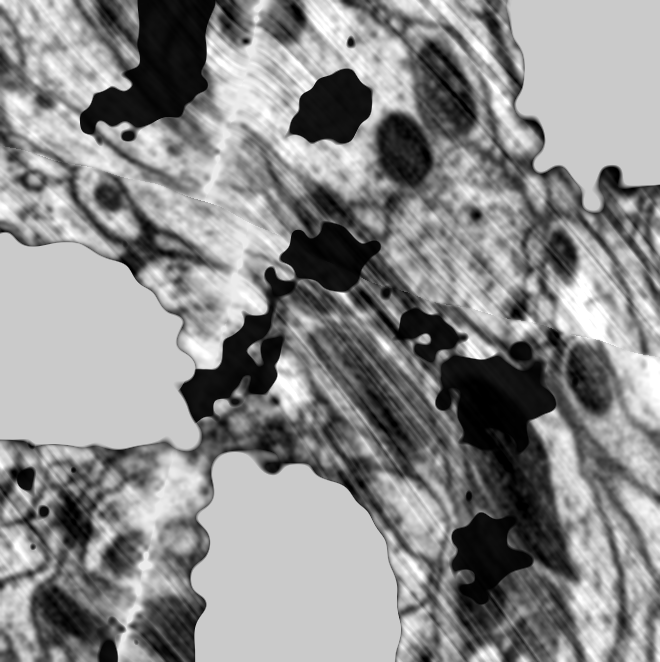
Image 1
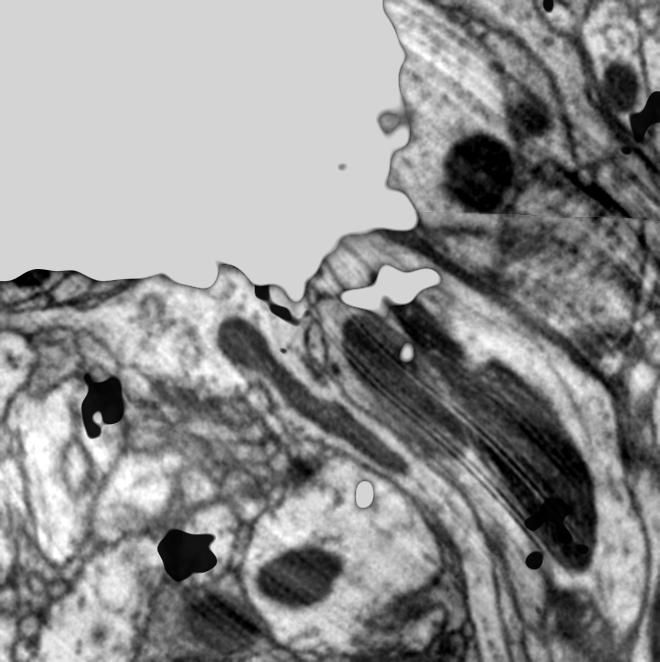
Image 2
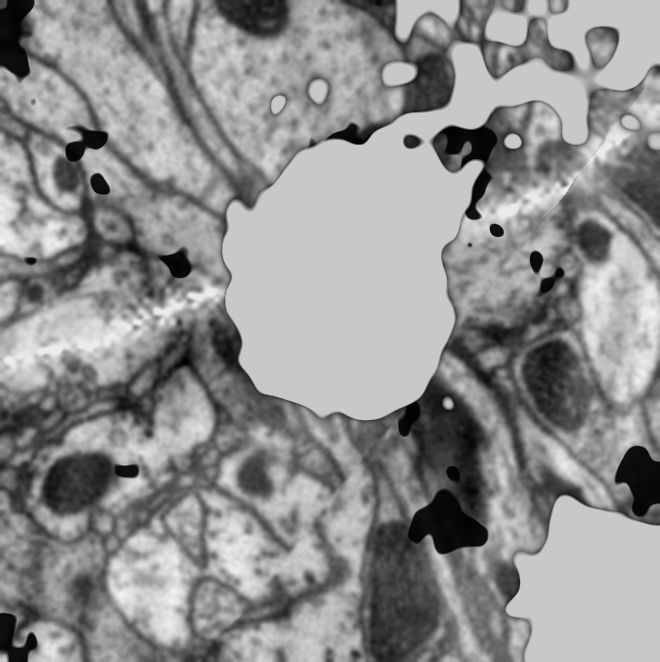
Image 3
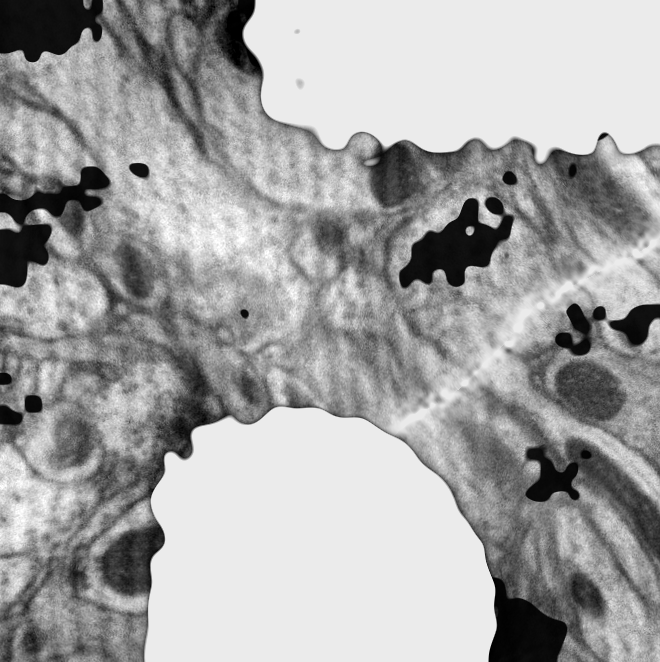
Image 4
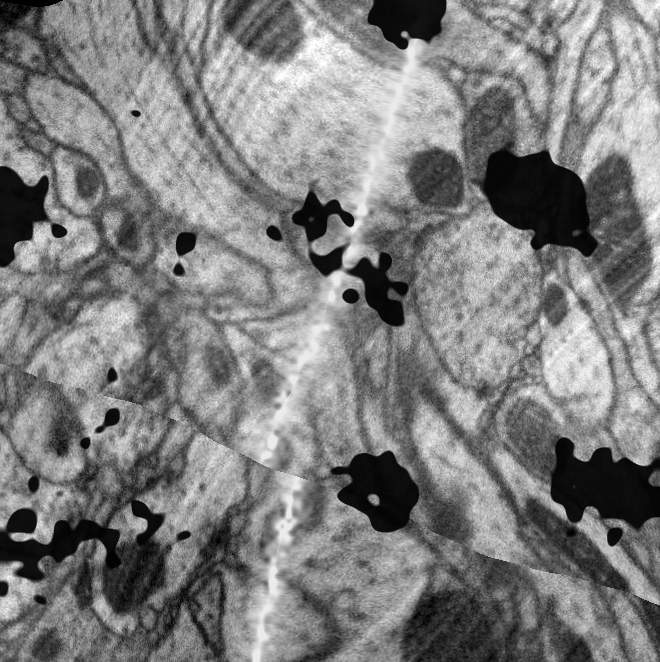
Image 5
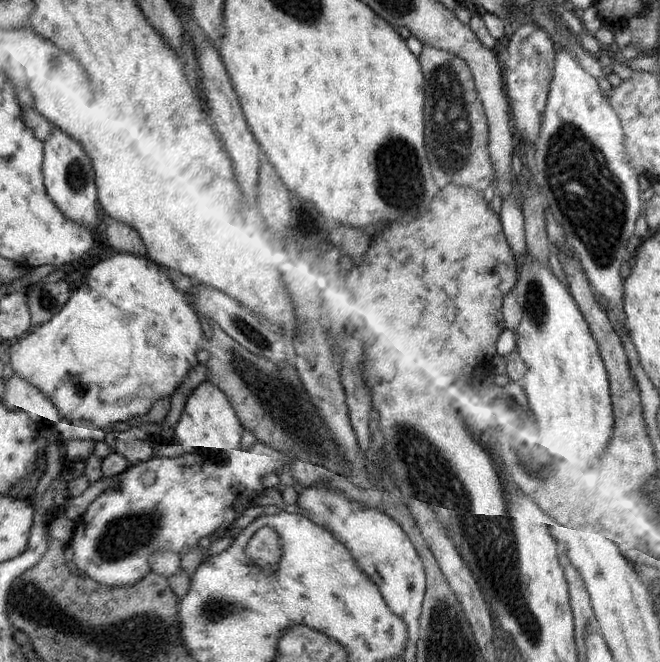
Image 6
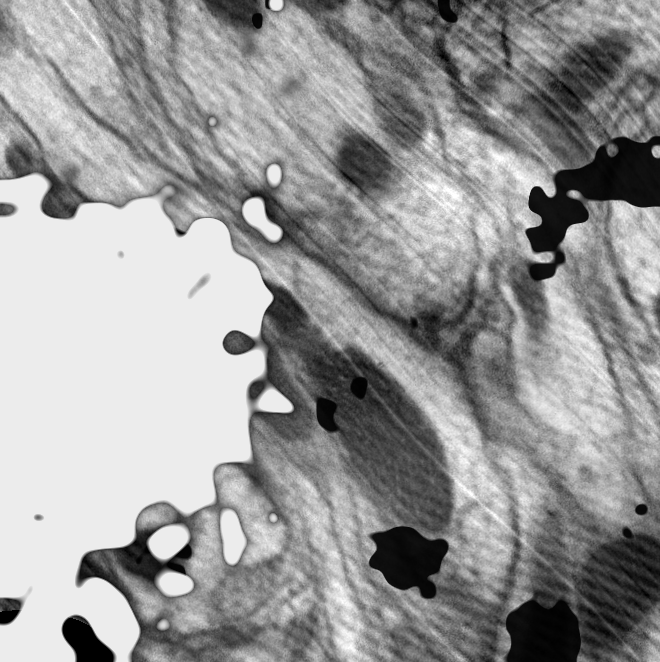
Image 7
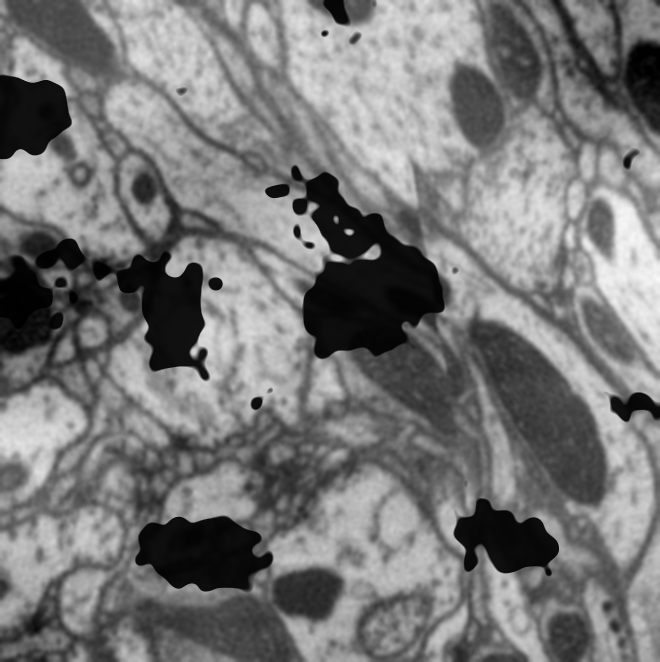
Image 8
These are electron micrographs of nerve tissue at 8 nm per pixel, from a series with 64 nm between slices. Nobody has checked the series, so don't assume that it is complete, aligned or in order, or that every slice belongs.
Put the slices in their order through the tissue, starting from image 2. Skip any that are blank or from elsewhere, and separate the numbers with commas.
2, 7, 8, 1, 6, 3, 5, 4

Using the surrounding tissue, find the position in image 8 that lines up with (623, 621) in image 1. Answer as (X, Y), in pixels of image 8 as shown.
(653, 547)

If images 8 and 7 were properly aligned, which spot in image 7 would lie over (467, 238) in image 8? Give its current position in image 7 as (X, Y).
(332, 258)

